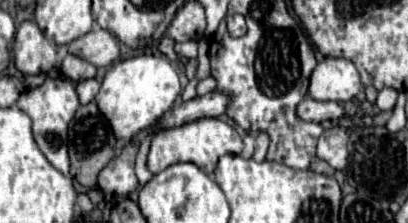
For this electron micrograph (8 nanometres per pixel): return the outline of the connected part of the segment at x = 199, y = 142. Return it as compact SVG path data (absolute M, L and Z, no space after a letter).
M200 118L194 122L188 122L180 128L168 128L168 130L160 130L150 144L150 154L148 154L148 170L152 174L162 172L164 168L176 164L176 162L194 162L198 168L202 168L206 174L212 174L218 158L224 154L240 154L242 146L240 146L242 138L238 134L238 130L220 120L220 118Z

